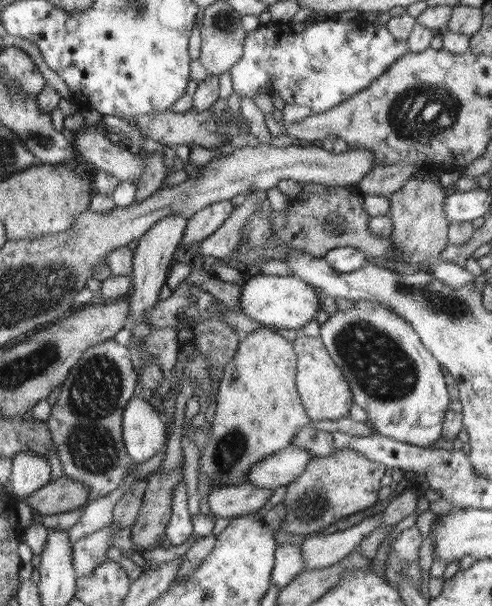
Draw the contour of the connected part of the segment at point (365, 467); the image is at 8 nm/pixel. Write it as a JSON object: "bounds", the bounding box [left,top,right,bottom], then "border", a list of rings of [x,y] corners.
{"bounds":[281,448,385,536],"border":[[[350,448],[334,450],[326,457],[313,456],[304,472],[286,486],[288,491],[281,503],[286,505],[288,514],[282,529],[296,535],[313,536],[341,518],[375,505],[385,470],[384,465],[368,460]]]}

